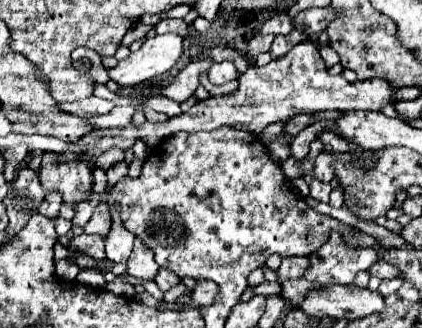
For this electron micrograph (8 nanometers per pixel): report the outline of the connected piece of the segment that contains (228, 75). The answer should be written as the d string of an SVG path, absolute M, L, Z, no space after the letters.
M220 62L220 64L214 64L208 72L208 80L216 86L222 86L230 80L236 80L238 78L238 70L234 68L232 62Z

